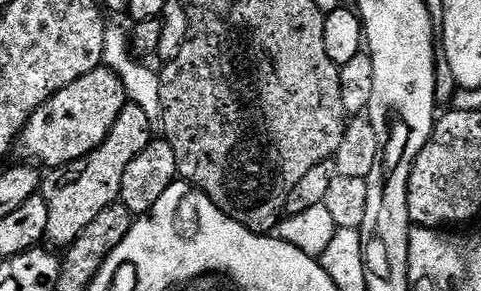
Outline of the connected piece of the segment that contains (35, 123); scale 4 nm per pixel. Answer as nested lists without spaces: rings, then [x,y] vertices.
[[[99,67],[93,69],[88,75],[76,79],[68,87],[64,87],[56,95],[52,95],[35,113],[28,119],[28,123],[22,128],[20,145],[26,148],[26,153],[30,157],[39,157],[46,164],[46,167],[61,167],[71,165],[73,161],[86,157],[94,149],[100,148],[108,139],[116,119],[126,108],[128,98],[126,89],[110,69]]]

